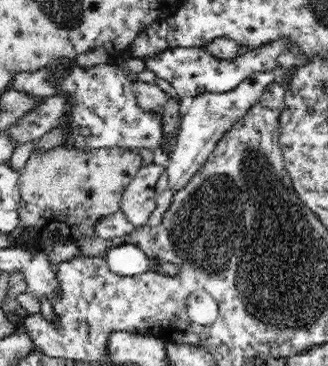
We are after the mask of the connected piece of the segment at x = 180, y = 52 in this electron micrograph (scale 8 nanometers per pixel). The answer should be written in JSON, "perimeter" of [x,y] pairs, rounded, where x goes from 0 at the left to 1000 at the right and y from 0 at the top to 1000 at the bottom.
{"perimeter":[[[878,107],[845,109],[808,126],[784,142],[750,142],[741,131],[716,158],[704,164],[662,161],[628,131],[524,134],[433,156],[442,186],[470,197],[479,210],[509,219],[549,268],[564,276],[576,265],[595,265],[619,251],[674,254],[729,235],[741,216],[790,191],[829,191],[845,180],[845,158],[869,145],[875,126],[893,115]]]}

